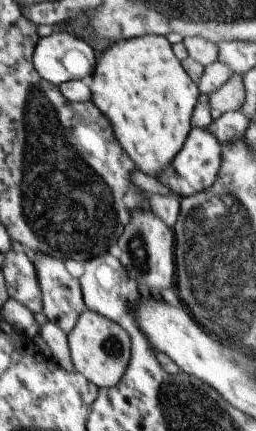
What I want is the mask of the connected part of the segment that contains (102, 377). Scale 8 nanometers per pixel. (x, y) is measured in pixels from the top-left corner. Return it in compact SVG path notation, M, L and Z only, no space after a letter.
M88 309L78 314L74 327L67 333L69 359L73 369L98 388L109 388L118 383L130 359L130 342L122 326Z

